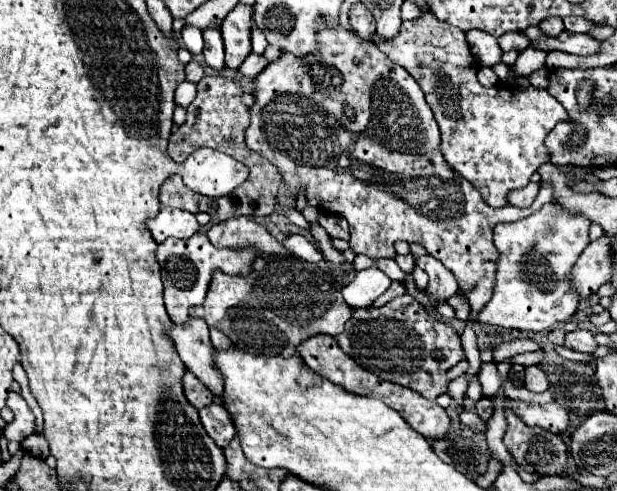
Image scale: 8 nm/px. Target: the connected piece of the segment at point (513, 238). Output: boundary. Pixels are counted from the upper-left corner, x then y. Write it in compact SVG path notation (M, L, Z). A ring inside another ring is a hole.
M553 203L543 205L541 211L521 221L497 223L493 237L501 253L497 283L491 301L479 313L479 323L527 331L549 331L549 327L565 323L579 303L567 283L567 275L589 245L589 225L591 221L569 215Z

